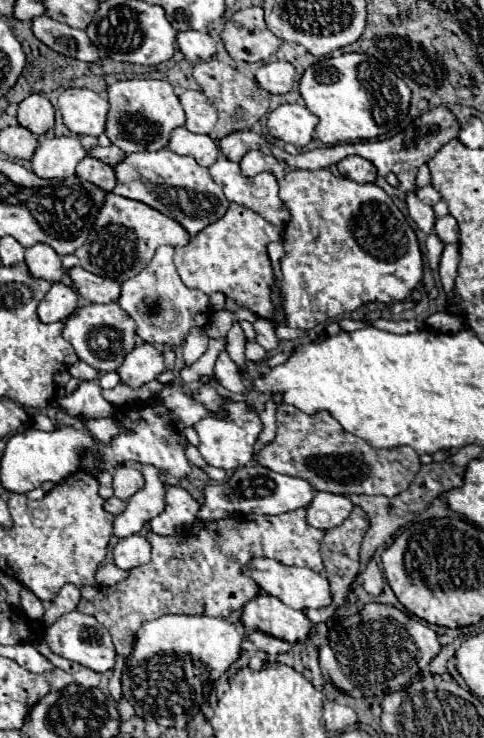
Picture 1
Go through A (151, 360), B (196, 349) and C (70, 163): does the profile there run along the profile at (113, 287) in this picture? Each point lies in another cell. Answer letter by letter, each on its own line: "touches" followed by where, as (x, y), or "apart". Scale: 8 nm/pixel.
A: apart
B: apart
C: apart

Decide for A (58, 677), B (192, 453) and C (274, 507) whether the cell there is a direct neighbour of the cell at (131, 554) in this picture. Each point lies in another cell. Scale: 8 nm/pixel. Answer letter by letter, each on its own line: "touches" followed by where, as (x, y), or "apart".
A: apart
B: apart
C: apart

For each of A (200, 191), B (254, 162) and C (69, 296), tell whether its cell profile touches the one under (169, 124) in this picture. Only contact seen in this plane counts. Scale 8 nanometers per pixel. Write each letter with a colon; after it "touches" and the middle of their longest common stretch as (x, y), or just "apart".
A: touches (148, 150)
B: apart
C: apart

